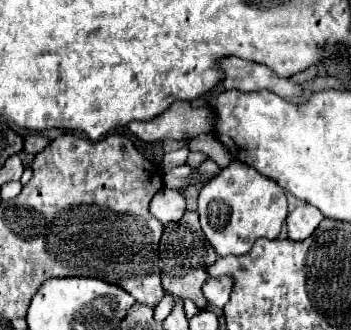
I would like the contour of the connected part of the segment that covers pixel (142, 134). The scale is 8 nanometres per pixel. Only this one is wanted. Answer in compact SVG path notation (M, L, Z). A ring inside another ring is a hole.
M175 101L167 111L163 111L159 117L151 121L131 121L129 131L145 143L157 143L165 139L183 139L187 133L195 137L199 133L211 133L211 113L205 107L197 107L197 109L191 107L187 101Z

